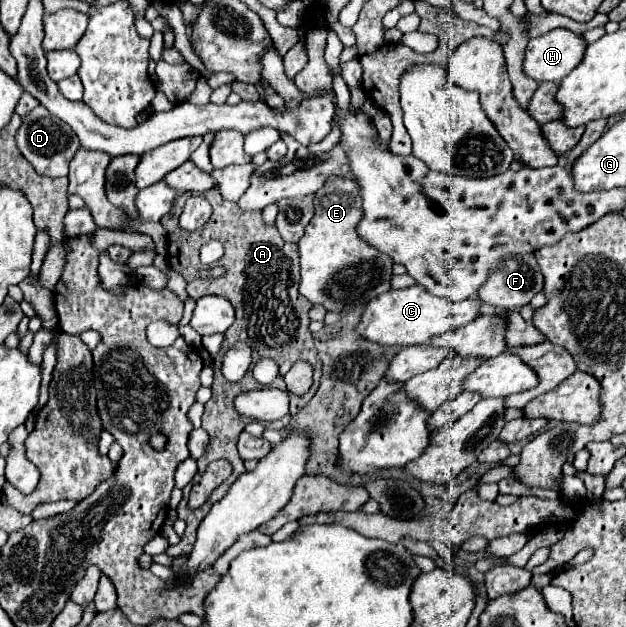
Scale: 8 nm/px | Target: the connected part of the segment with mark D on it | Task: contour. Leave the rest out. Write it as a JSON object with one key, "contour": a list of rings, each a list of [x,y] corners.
{"contour":[[[34,108],[30,114],[22,118],[22,126],[16,134],[16,144],[22,156],[34,166],[34,170],[50,178],[68,176],[68,164],[74,152],[80,148],[80,142],[76,134],[72,134],[72,128],[64,120],[52,116],[46,108]]]}

